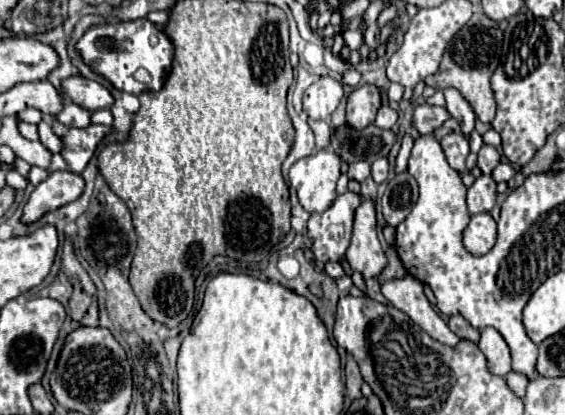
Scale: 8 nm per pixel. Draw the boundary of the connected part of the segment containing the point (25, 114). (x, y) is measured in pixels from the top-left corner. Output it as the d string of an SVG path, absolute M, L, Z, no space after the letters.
M29 107L29 109L25 109L25 111L21 111L17 117L17 123L33 123L33 125L37 125L39 121L41 121L41 111L37 111L37 109L33 109L33 107Z

